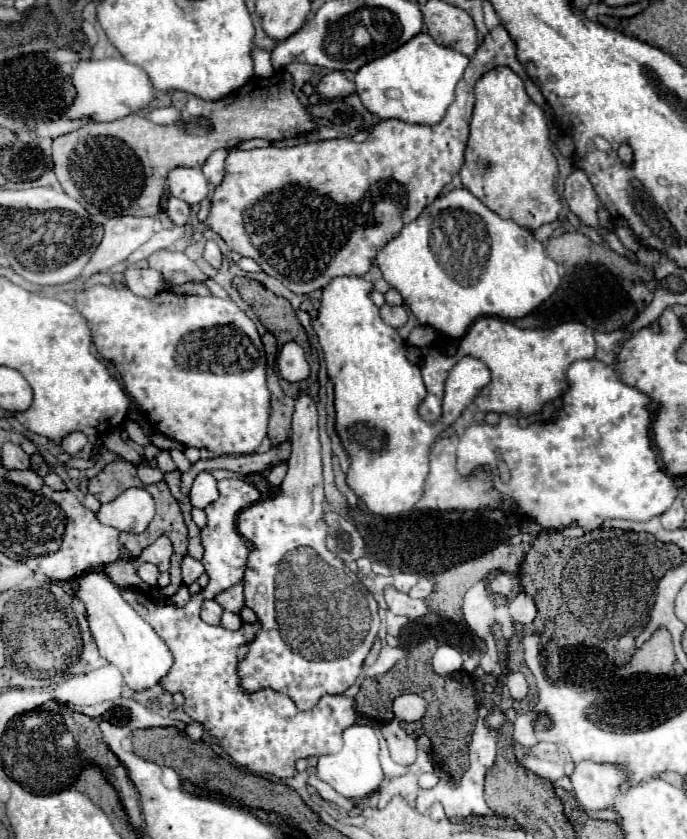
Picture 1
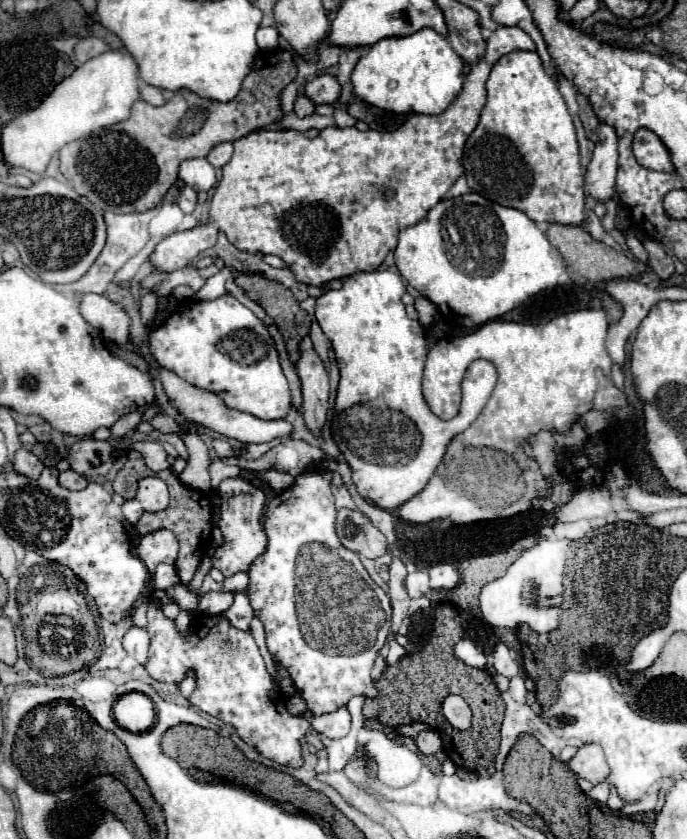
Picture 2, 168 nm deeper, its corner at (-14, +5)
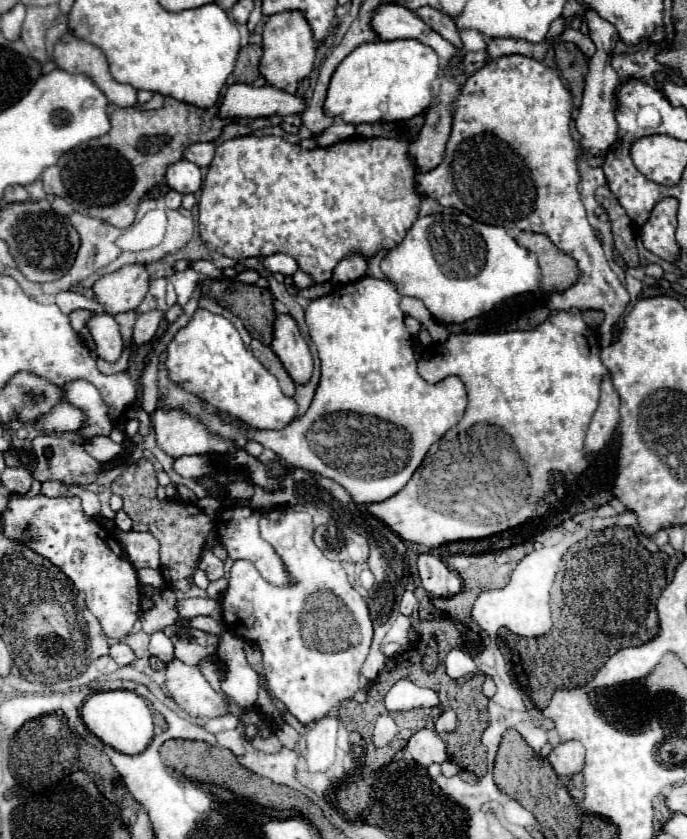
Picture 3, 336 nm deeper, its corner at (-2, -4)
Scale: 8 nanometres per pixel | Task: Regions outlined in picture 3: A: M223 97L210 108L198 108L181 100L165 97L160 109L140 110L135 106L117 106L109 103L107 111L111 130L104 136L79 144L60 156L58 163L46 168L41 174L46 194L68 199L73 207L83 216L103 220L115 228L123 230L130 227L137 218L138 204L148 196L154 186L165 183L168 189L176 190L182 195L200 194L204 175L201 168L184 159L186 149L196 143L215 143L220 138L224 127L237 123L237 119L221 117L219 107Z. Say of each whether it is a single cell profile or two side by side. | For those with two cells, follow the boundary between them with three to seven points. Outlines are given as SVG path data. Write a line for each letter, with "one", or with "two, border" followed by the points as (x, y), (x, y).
A: two, border (183, 159), (172, 163), (166, 169), (164, 182)

